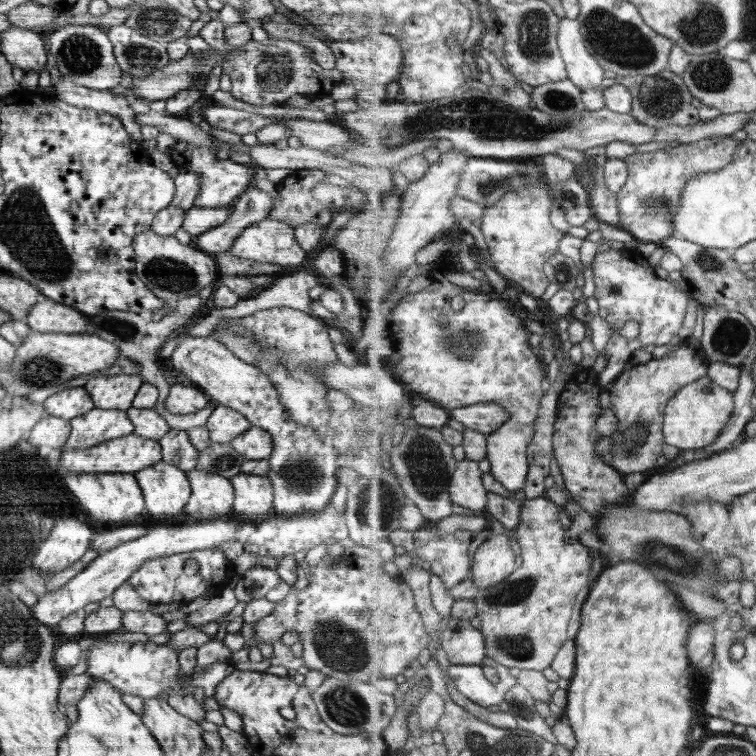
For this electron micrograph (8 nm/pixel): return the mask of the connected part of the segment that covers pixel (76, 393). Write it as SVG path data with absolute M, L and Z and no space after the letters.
M83 387L60 390L57 394L52 394L43 405L47 416L64 420L82 416L95 407Z

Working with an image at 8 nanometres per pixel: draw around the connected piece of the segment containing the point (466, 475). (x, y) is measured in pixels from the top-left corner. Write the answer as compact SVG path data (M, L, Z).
M468 457L460 461L451 489L451 495L458 505L474 511L489 508L490 493L484 484L484 470L480 461Z

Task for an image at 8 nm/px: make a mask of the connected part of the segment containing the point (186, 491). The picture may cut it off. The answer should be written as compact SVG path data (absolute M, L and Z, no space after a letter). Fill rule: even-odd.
M165 459L135 472L148 514L180 514L191 495L186 471Z

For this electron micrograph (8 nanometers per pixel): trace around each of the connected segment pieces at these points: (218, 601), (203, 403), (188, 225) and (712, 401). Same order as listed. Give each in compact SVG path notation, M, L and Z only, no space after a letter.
M223 588L215 596L210 597L208 603L199 610L190 613L186 620L196 628L200 625L217 621L224 614L229 614L238 604L238 598L235 597L235 591L229 588Z
M176 384L169 388L169 394L164 404L165 409L172 414L183 415L198 412L198 410L208 407L210 402L199 388Z
M189 208L184 215L182 230L185 230L192 236L198 237L199 234L205 233L207 230L220 226L228 217L230 208Z
M710 374L699 379L684 386L684 390L680 390L670 400L667 408L665 418L667 442L679 447L681 451L706 448L714 444L736 412L737 402L734 391L718 384Z

